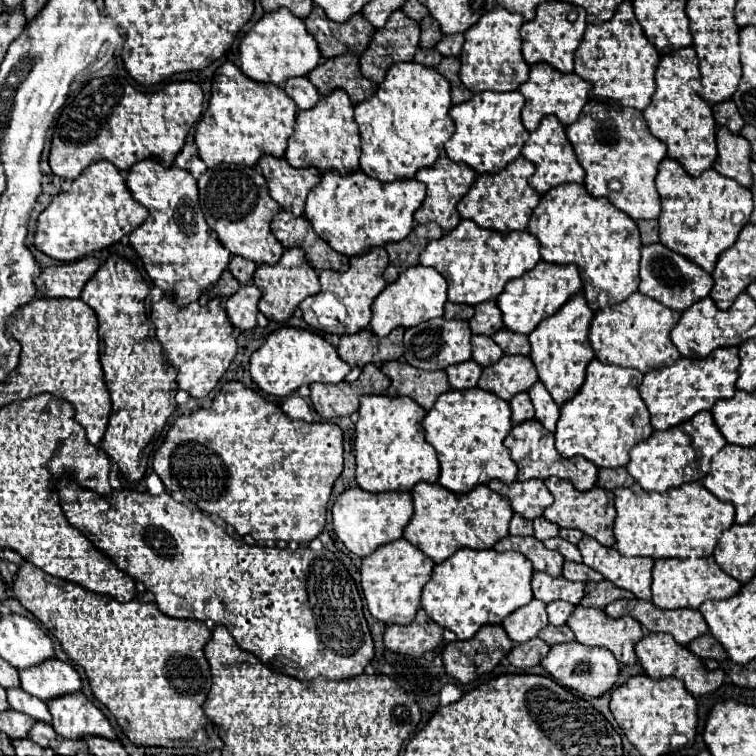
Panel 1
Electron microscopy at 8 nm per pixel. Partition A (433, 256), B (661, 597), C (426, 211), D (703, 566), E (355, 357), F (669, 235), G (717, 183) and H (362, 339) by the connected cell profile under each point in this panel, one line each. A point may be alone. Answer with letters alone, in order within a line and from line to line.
A
B D
C
E H
F G

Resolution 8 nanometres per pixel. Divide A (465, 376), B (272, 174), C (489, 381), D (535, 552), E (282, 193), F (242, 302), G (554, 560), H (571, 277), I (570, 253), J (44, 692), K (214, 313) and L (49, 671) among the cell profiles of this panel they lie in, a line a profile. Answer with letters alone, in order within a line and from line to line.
A
B E
C
D G
F
H
I
J L
K

